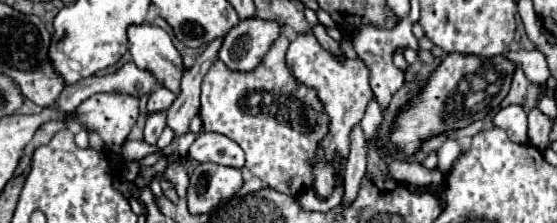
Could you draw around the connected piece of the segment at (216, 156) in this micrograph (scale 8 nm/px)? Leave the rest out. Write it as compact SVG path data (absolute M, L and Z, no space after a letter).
M200 131L196 141L190 145L188 155L200 163L212 161L212 163L228 165L228 167L238 167L238 169L244 167L242 147L236 141L220 133Z

